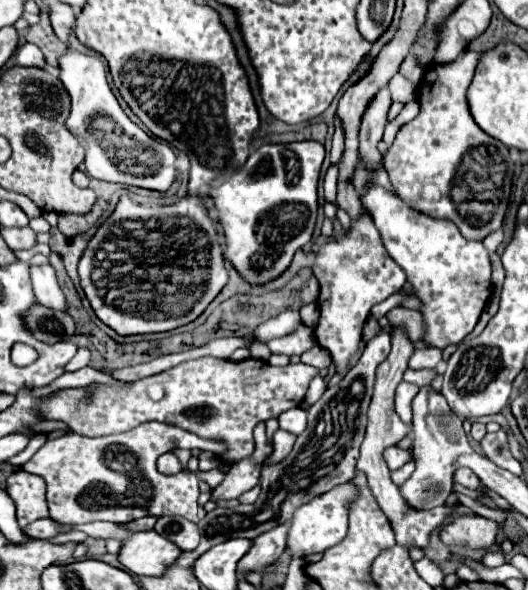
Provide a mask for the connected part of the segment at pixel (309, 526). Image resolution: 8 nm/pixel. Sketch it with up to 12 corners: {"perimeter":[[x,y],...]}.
{"perimeter":[[351,482],[297,508],[289,558],[339,544],[347,534]]}

